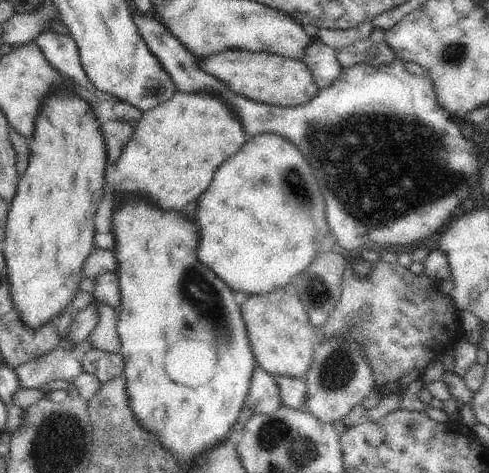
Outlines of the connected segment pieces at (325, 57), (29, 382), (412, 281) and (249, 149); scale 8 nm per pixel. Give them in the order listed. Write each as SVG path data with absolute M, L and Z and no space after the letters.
M317 36L305 48L301 61L310 67L320 89L330 86L343 71L336 59L337 49L324 44Z
M58 345L47 355L21 364L15 370L20 389L42 389L44 384L50 384L56 380L74 382L84 370L80 364L79 355L81 354Z
M380 261L366 278L360 278L356 269L348 266L343 274L341 295L336 308L330 318L317 328L320 342L328 341L331 337L344 337L347 343L357 342L370 363L378 392L382 395L401 394L412 382L421 378L426 366L431 367L444 350L454 347L464 334L453 298L436 290L434 285L424 273L415 275L400 263Z
M276 133L256 134L215 172L212 186L200 198L198 224L202 228L202 242L198 258L232 290L240 290L241 297L271 293L294 282L322 252L322 242L330 234L324 210L326 204L313 168L296 146Z

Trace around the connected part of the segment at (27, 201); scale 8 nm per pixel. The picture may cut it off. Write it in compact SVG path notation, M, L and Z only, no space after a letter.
M56 88L54 92L50 92L50 96L46 96L42 110L36 116L34 136L28 142L28 148L30 164L18 184L14 204L9 208L1 249L5 254L15 309L26 325L40 332L74 298L82 280L82 266L94 248L94 216L104 198L106 144L102 140L90 102L80 98L74 88Z

